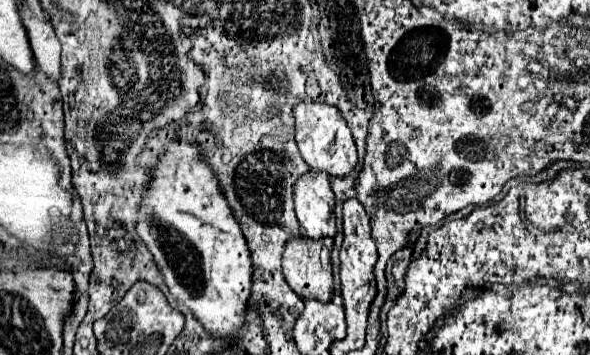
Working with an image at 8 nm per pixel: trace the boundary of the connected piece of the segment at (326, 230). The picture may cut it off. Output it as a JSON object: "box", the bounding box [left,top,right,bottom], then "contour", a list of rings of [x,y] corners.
{"box":[293,171,335,239],"contour":[[[309,171],[305,177],[299,177],[293,185],[293,201],[297,219],[307,237],[319,239],[335,235],[335,197],[325,173]]]}

